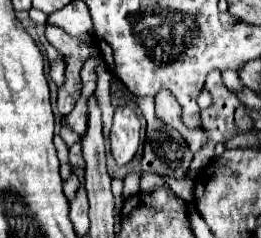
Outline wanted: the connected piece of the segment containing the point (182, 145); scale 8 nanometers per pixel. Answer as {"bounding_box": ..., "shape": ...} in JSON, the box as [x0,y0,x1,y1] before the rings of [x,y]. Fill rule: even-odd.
{"bounding_box":[137,97,193,179],"shape":[[[137,97],[137,107],[145,115],[147,121],[147,141],[143,151],[143,171],[169,175],[175,179],[185,177],[193,153],[189,151],[185,139],[169,125],[165,125],[155,115],[153,99]]]}

